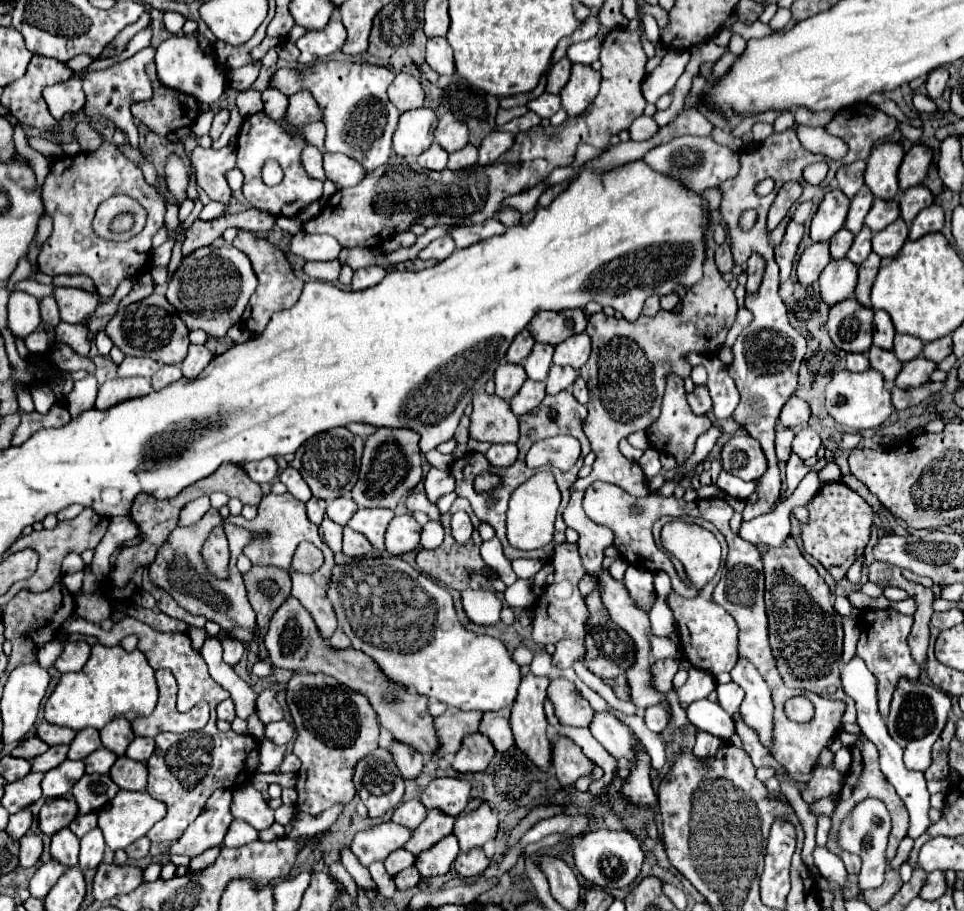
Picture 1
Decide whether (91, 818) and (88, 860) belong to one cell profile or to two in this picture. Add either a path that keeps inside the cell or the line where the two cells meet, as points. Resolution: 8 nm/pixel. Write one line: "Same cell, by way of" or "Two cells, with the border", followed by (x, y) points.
Two cells, with the border (79, 838), (84, 837), (86, 833), (92, 832), (92, 829), (95, 829), (97, 826)

